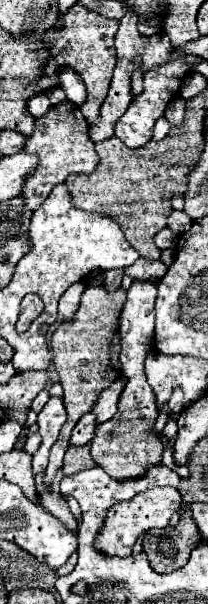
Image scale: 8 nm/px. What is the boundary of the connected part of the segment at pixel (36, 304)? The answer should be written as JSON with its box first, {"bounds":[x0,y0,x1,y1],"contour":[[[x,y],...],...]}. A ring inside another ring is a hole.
{"bounds":[17,294,43,332],"contour":[[[29,294],[23,298],[23,304],[21,304],[21,316],[17,320],[17,332],[27,332],[31,322],[43,312],[43,302],[39,296],[35,294]]]}

